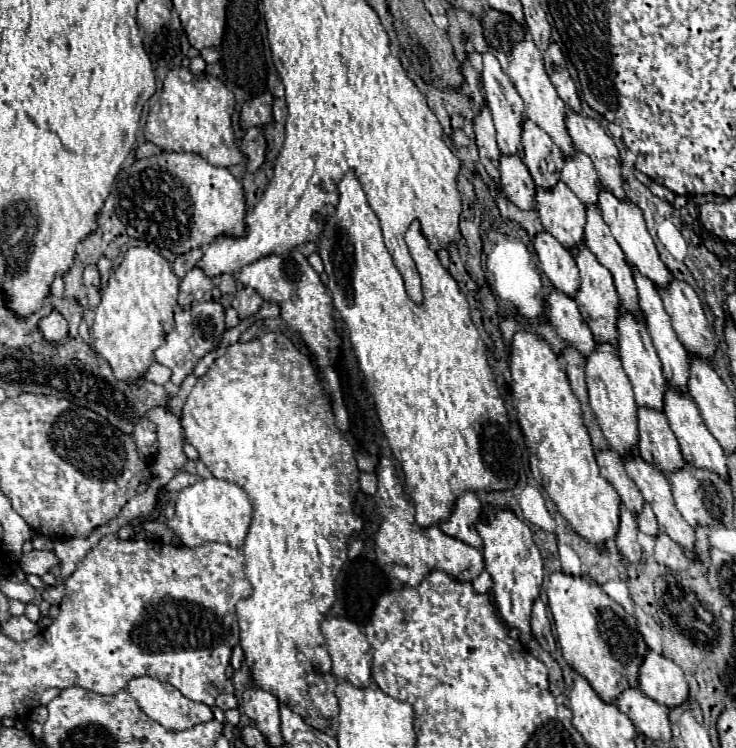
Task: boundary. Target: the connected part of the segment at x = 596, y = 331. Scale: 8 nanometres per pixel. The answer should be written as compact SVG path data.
M582 244L578 246L578 250L574 252L574 260L578 264L580 270L580 290L576 294L576 304L582 312L582 318L588 322L594 338L598 344L612 344L614 348L618 348L618 318L620 318L620 298L618 292L614 288L614 280L610 276L610 272L596 260L596 256Z

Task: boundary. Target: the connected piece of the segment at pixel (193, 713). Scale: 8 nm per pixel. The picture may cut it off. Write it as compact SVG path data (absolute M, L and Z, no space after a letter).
M140 676L140 678L132 678L130 684L128 684L128 690L130 694L134 696L134 700L138 702L138 706L152 718L156 720L158 724L162 724L166 730L170 732L180 732L180 730L188 730L196 724L202 724L202 722L208 722L214 718L212 714L212 708L206 706L206 704L200 704L200 702L194 702L194 700L188 700L186 696L182 696L172 684L168 682L160 682L158 678L152 678L152 676Z

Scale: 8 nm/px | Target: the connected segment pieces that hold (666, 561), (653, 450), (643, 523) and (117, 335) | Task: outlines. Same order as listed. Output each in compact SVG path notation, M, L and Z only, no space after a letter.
M660 532L660 534L656 536L654 558L656 558L658 564L662 564L662 566L666 566L666 568L670 568L670 570L680 570L680 572L684 572L684 570L688 570L688 566L690 566L690 560L684 556L682 548L680 548L674 540L670 540L664 532Z
M644 406L638 408L638 430L640 456L662 474L668 476L670 472L674 472L674 468L682 468L682 464L686 464L664 412Z
M644 504L642 512L638 514L638 528L640 528L640 532L644 532L648 536L658 534L658 522L656 522L656 516L654 516L650 504Z
M148 246L130 248L122 264L110 274L108 286L102 290L102 302L94 310L92 346L110 362L118 380L134 384L144 378L146 370L154 362L154 350L164 344L166 334L174 328L178 286L180 280L172 272L168 260Z

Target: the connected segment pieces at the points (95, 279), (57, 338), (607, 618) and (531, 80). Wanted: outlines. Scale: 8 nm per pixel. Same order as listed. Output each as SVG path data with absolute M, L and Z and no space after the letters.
M88 264L84 268L84 286L100 286L100 274L96 264Z
M52 310L46 318L38 322L38 328L50 344L66 344L68 342L68 322L58 310Z
M564 572L550 576L548 600L564 660L590 682L604 702L616 702L626 688L638 688L638 668L648 648L636 630L634 616L616 604L598 584Z
M522 40L518 44L514 44L512 48L512 62L508 68L508 76L514 82L518 94L524 100L524 114L526 118L530 118L534 124L538 124L550 138L552 142L564 152L566 158L574 156L574 144L566 132L566 106L560 100L560 96L556 94L556 88L552 86L546 70L544 70L544 60L542 60L542 52L534 46L532 40Z

